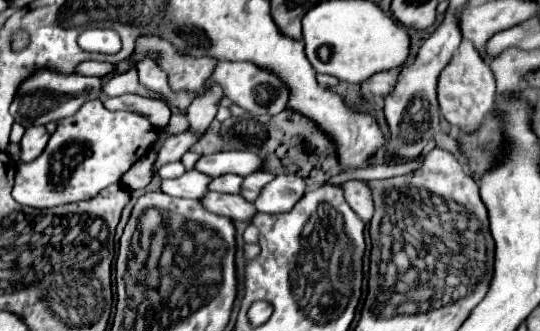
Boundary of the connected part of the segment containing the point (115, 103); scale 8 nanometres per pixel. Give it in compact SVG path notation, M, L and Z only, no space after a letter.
M123 94L117 98L103 98L103 106L107 110L131 110L135 114L145 116L155 128L165 128L169 124L171 110L161 100L151 100L139 94Z

